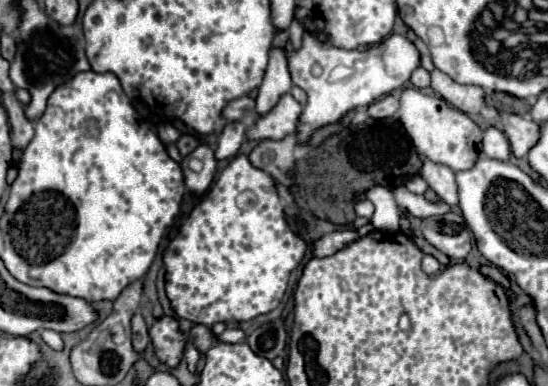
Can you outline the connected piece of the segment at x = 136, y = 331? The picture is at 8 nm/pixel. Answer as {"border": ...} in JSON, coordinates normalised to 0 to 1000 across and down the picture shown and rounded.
{"border":[[[246,813],[239,824],[239,850],[243,850],[243,902],[250,912],[265,907],[272,891],[272,860],[268,860],[268,845],[265,845],[265,829],[257,813]]]}

